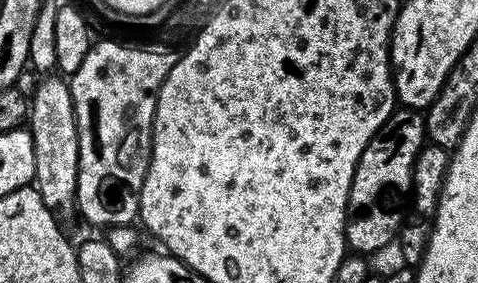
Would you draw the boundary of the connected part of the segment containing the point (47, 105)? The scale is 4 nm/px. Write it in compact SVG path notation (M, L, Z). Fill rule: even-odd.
M48 75L31 98L28 127L35 143L36 180L34 187L63 231L63 237L78 249L94 237L91 226L82 225L78 212L78 163L80 135L76 123L76 110L69 82L60 75Z

